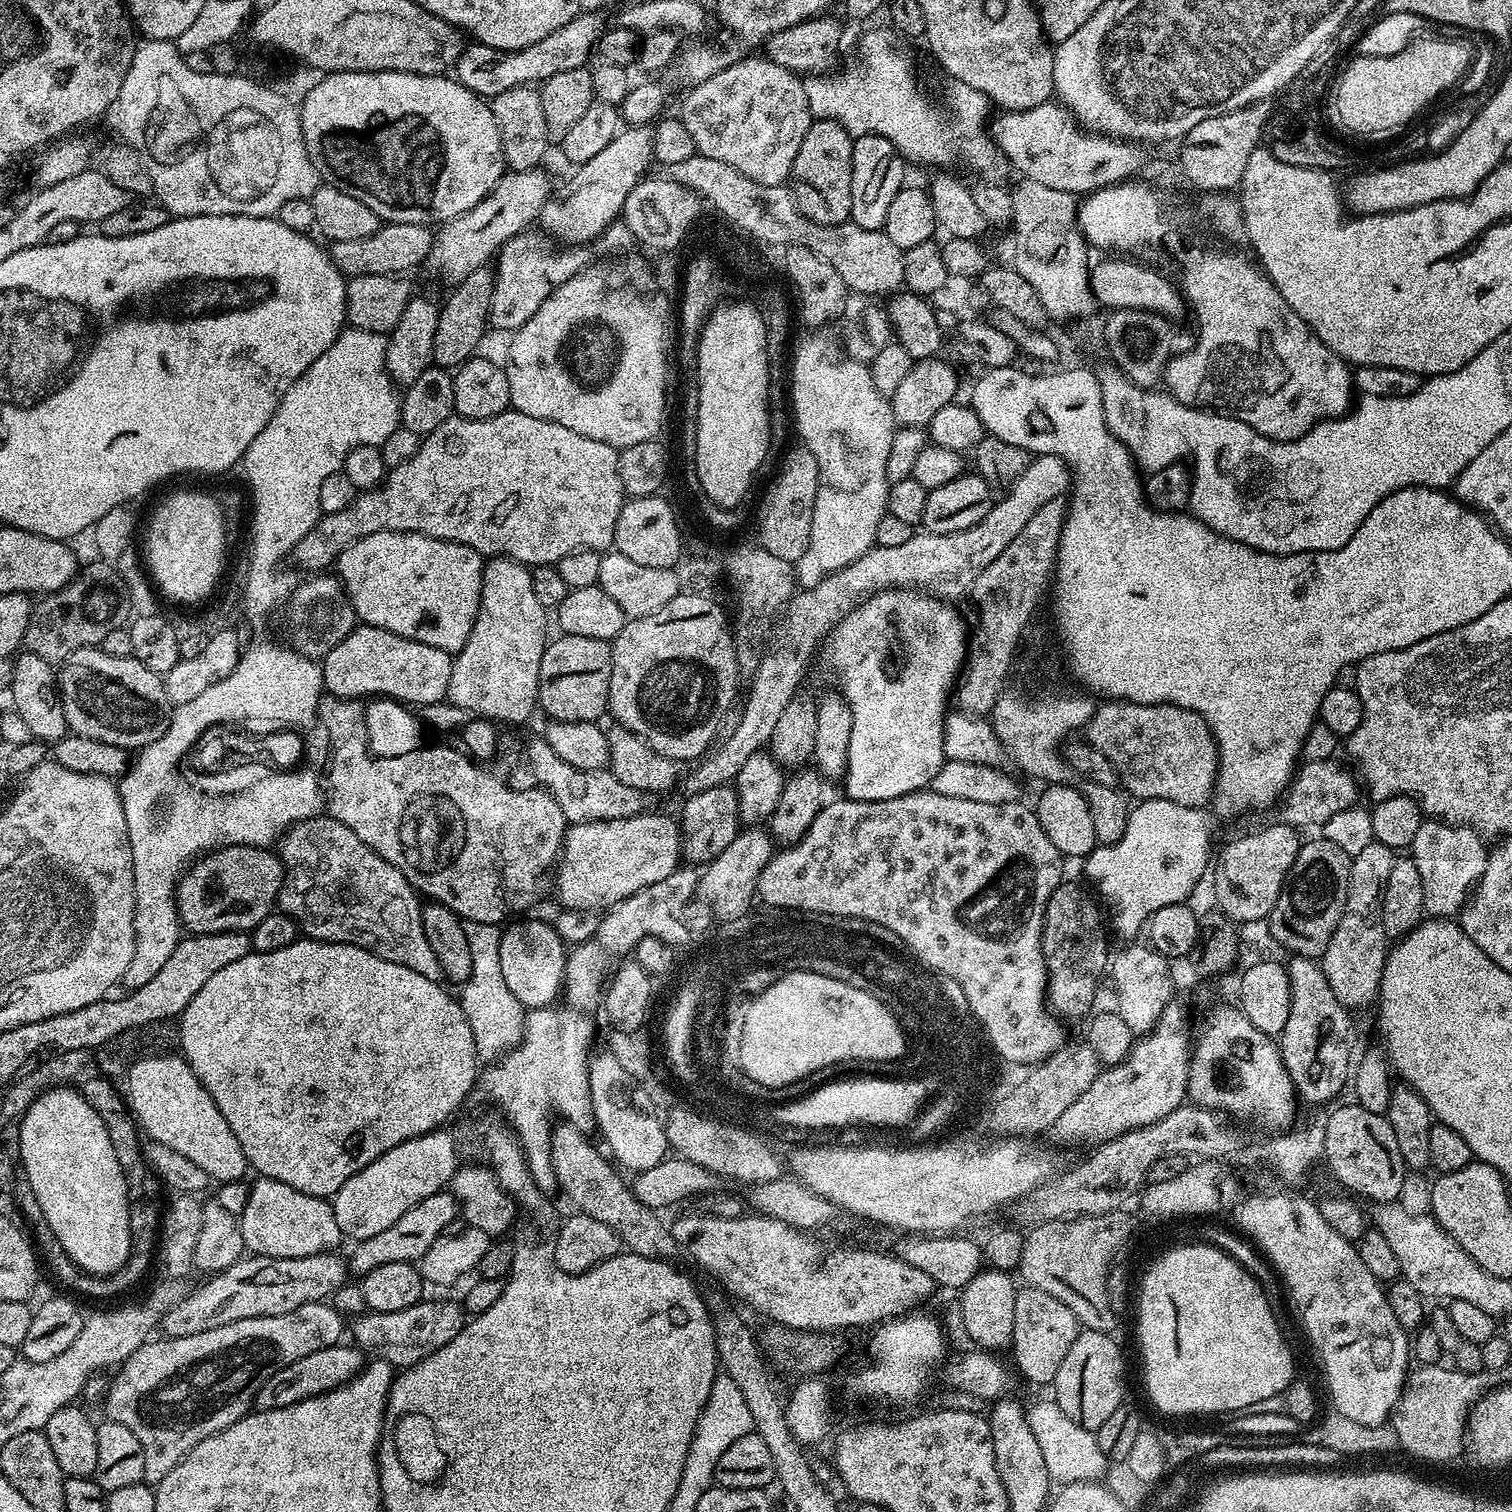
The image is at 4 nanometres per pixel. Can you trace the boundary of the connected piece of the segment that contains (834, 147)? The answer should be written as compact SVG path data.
M813 119L794 158L790 177L790 191L806 218L819 224L843 224L849 219L853 139L837 120Z

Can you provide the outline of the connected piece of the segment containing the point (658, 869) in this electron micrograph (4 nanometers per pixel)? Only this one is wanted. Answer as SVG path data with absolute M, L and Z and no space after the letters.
M645 810L639 816L618 818L610 822L573 824L564 834L562 859L554 868L556 892L565 909L599 913L638 894L638 890L646 890L646 886L654 886L654 882L662 882L662 878L670 878L670 874L677 871L681 864L681 827L673 817L671 820L668 816Z

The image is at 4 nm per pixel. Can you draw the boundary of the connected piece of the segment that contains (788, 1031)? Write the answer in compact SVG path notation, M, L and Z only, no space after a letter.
M785 972L780 980L769 983L763 991L756 1005L750 1006L747 1027L742 1029L745 1067L749 1068L750 1078L762 1087L777 1090L787 1084L799 1085L804 1082L804 1072L808 1069L831 1069L843 1065L843 1060L886 1062L888 1057L900 1053L899 1031L891 1015L874 1004L872 998L845 987L842 982L833 982L813 972Z

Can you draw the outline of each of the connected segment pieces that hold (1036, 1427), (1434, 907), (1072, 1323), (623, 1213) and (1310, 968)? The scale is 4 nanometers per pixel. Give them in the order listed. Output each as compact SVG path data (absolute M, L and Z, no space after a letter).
M1048 1398L1027 1407L1027 1425L1033 1431L1041 1449L1042 1458L1045 1459L1049 1479L1062 1486L1078 1483L1093 1483L1102 1477L1110 1461L1106 1454L1100 1450L1093 1433L1077 1426L1072 1419L1067 1418L1055 1399Z
M1435 818L1425 819L1414 834L1410 856L1416 861L1422 889L1424 909L1432 918L1452 918L1467 905L1468 897L1486 868L1489 849L1479 832L1463 824L1445 824Z
M1027 1286L1021 1287L1014 1298L1014 1334L1010 1345L1010 1353L1016 1359L1016 1368L1032 1384L1051 1385L1058 1374L1058 1366L1062 1366L1062 1358L1074 1346L1074 1338L1082 1330L1082 1325L1067 1306L1062 1306L1054 1294L1046 1294L1046 1290L1038 1290Z
M560 1122L557 1123L553 1129L551 1134L551 1166L555 1172L557 1185L560 1190L564 1190L567 1196L570 1198L571 1202L577 1207L575 1208L581 1215L586 1215L590 1218L595 1218L598 1222L605 1222L606 1226L610 1226L612 1230L614 1230L615 1234L621 1240L621 1243L627 1248L627 1251L634 1252L642 1257L654 1258L655 1260L667 1259L672 1260L677 1253L680 1252L679 1244L673 1236L671 1225L665 1220L665 1222L660 1218L662 1217L657 1211L651 1209L646 1206L646 1204L642 1204L640 1200L638 1200L637 1196L634 1194L631 1185L626 1181L626 1183L622 1180L622 1175L617 1167L605 1156L605 1158L590 1144L590 1139L585 1133L581 1132L577 1126L571 1122Z
M1292 956L1289 961L1286 967L1290 982L1290 1013L1278 1037L1280 1056L1296 1087L1297 1097L1310 1104L1324 1104L1334 1099L1350 1080L1350 1058L1356 1040L1353 1015L1335 998L1315 959Z

